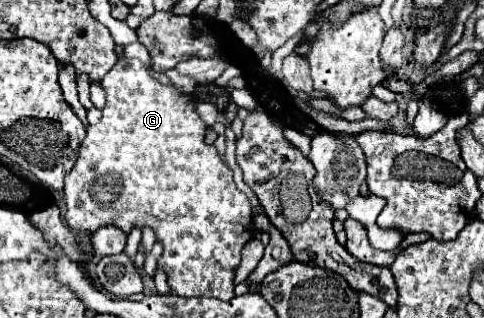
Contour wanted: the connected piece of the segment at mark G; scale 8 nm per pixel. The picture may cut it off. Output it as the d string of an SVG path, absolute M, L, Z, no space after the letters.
M120 58L100 80L100 86L106 94L102 118L98 124L86 128L78 160L70 174L66 174L64 218L68 226L84 232L94 232L108 224L120 226L120 230L126 232L134 226L150 226L164 244L158 268L168 274L168 284L174 294L184 298L234 298L234 276L240 266L240 250L252 238L252 208L246 194L236 188L232 170L220 160L216 148L204 142L206 126L196 114L192 98L178 92L174 86L160 84L142 62L128 58Z

